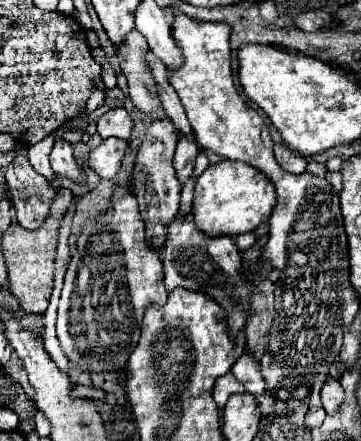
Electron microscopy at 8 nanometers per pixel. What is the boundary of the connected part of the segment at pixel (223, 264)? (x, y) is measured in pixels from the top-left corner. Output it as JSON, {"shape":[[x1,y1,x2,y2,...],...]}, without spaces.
{"shape":[[191,211,187,215,177,213,171,225,167,227,167,239,163,245,163,269,167,291,173,291,175,287,203,291,205,295,211,295,229,315,231,335,245,327,251,285,241,277,241,253,233,237,229,235,211,237,199,231]]}

